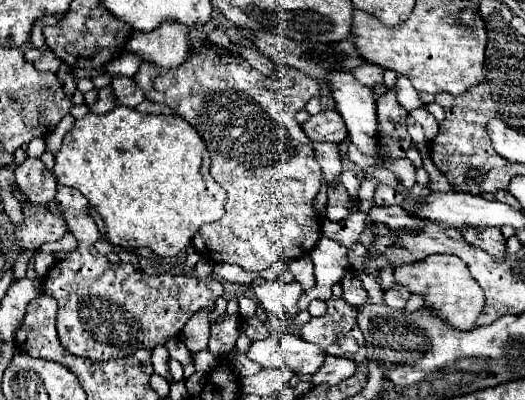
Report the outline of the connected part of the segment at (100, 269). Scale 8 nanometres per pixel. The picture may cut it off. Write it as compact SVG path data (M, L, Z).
M59 185L57 187L57 197L55 203L69 225L69 231L75 235L79 241L79 247L71 251L63 261L57 261L45 275L43 279L43 293L51 295L59 303L59 313L57 313L57 331L61 345L77 355L77 357L87 357L91 361L109 361L117 357L129 357L137 349L149 349L157 345L165 345L167 339L179 337L185 323L201 309L213 311L215 301L223 295L223 285L213 279L213 267L209 261L199 261L195 271L191 275L147 275L135 269L131 263L121 263L121 265L111 265L105 255L97 253L93 243L99 239L99 229L93 221L89 201L81 197L77 189L69 189Z

